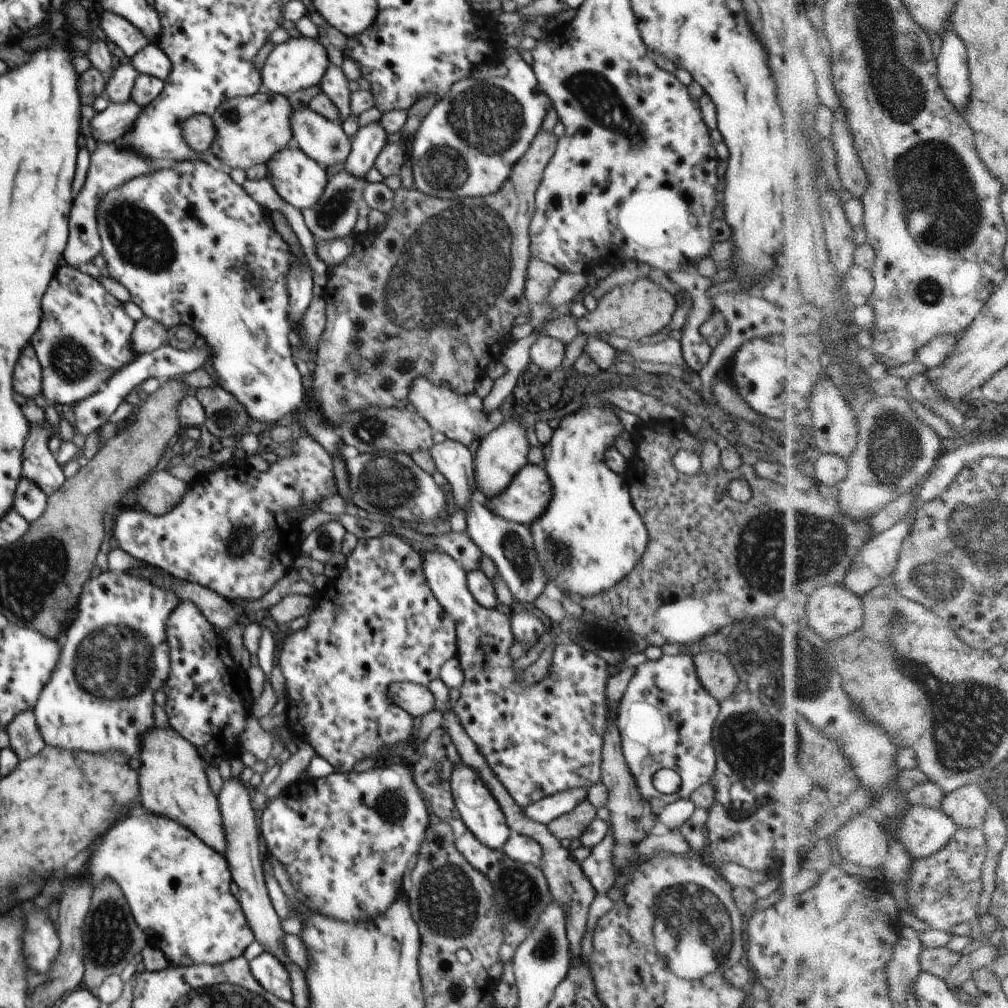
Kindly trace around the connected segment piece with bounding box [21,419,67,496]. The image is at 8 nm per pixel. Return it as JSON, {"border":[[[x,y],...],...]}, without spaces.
{"border":[[[48,423],[30,424],[24,441],[22,476],[37,484],[46,496],[64,484],[67,479],[62,466],[48,449],[48,442],[55,436],[55,429]]]}

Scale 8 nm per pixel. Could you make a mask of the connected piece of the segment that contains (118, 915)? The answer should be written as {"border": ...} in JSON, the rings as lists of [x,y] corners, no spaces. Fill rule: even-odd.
{"border":[[[105,878],[93,888],[90,912],[86,916],[82,934],[85,966],[83,982],[84,986],[93,992],[106,977],[120,976],[128,964],[134,963],[134,956],[138,956],[149,943],[147,933],[140,928],[132,916],[131,908],[122,889],[109,878]]]}

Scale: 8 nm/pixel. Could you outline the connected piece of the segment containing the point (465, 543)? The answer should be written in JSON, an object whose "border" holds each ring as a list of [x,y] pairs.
{"border":[[[466,531],[431,535],[430,540],[459,562],[467,573],[480,569],[480,560],[485,554]]]}

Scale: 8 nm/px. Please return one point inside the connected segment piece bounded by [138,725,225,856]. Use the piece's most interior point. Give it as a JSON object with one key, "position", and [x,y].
{"position":[173,782]}

